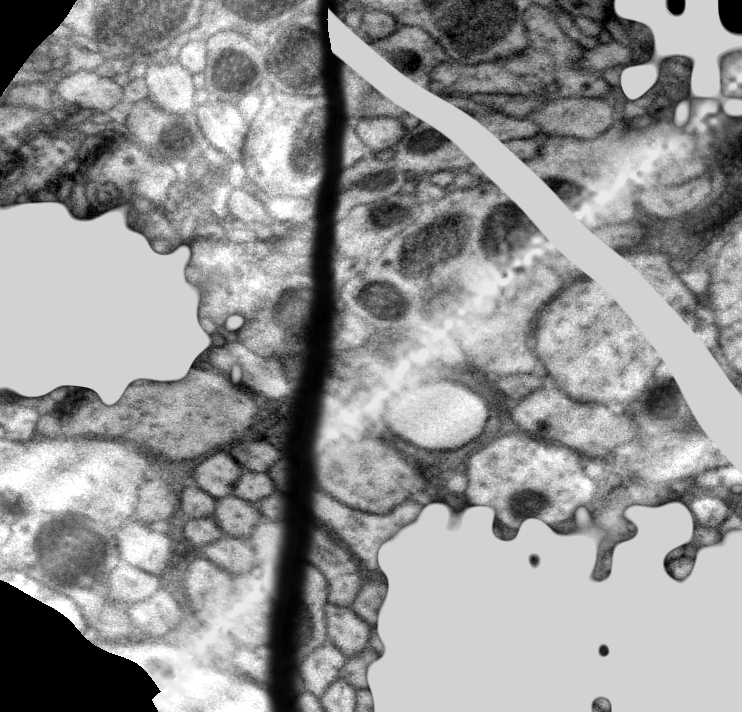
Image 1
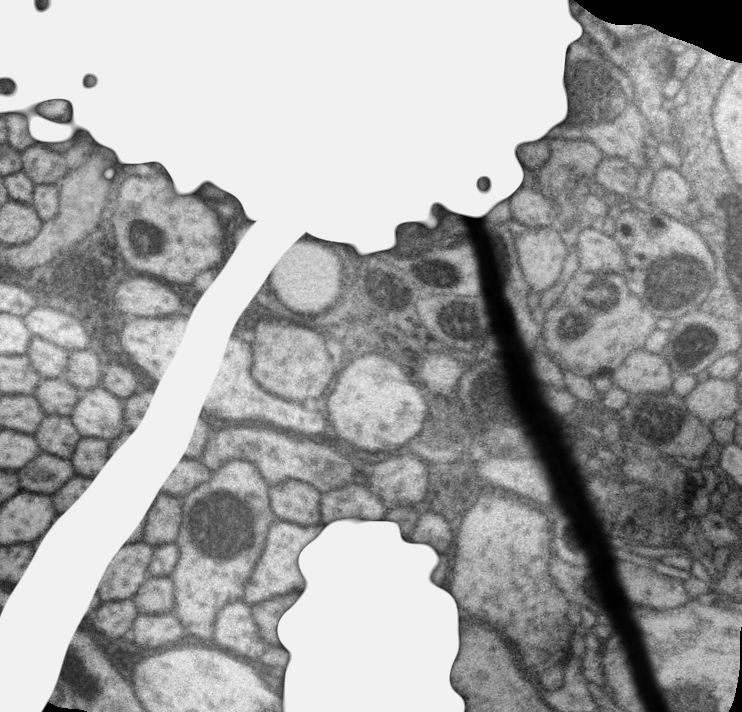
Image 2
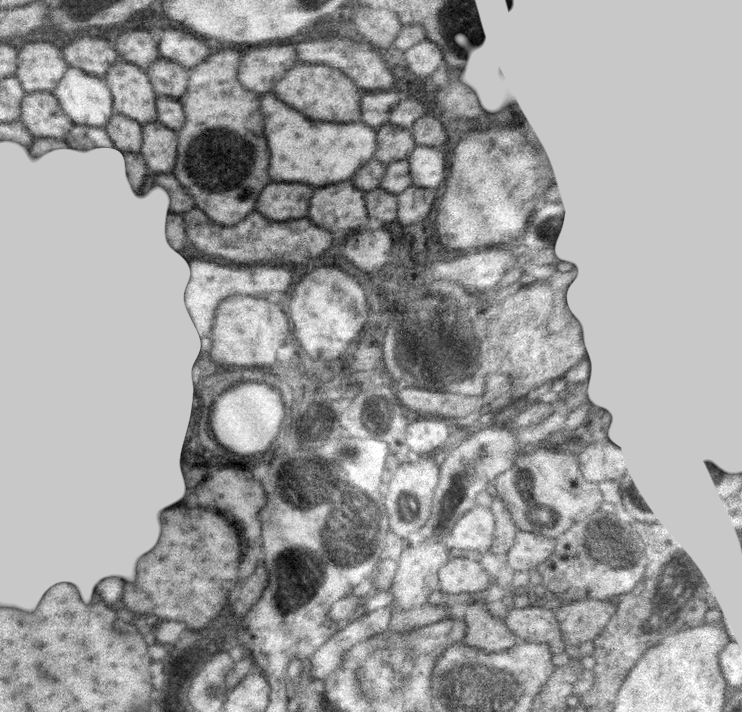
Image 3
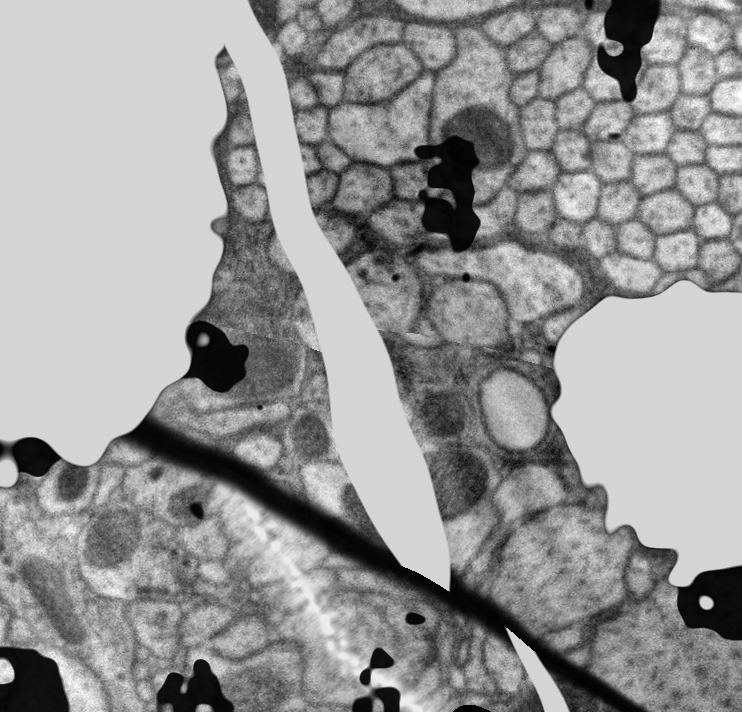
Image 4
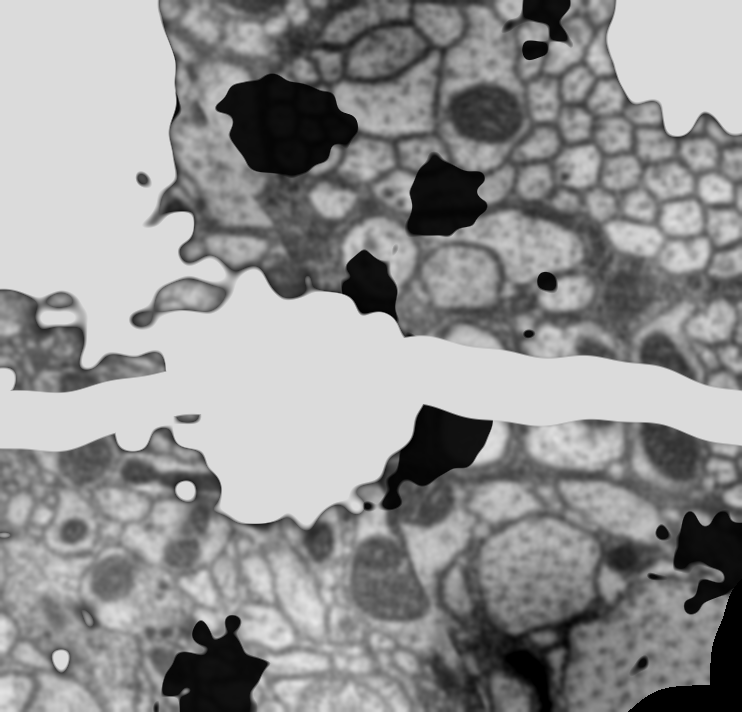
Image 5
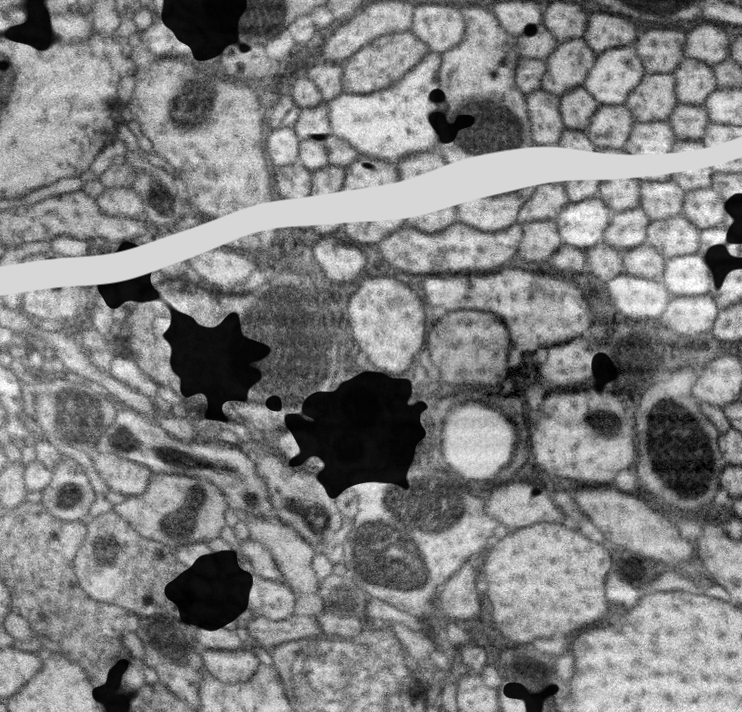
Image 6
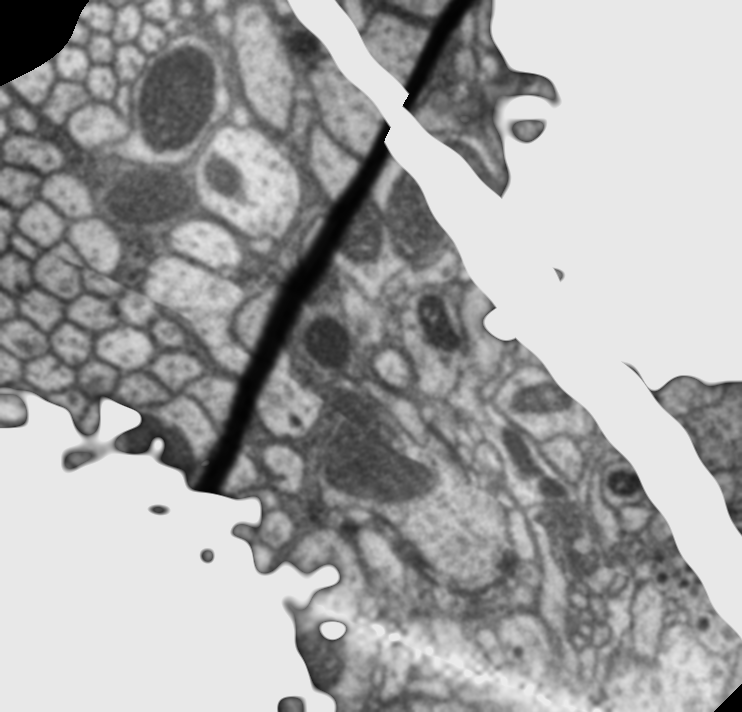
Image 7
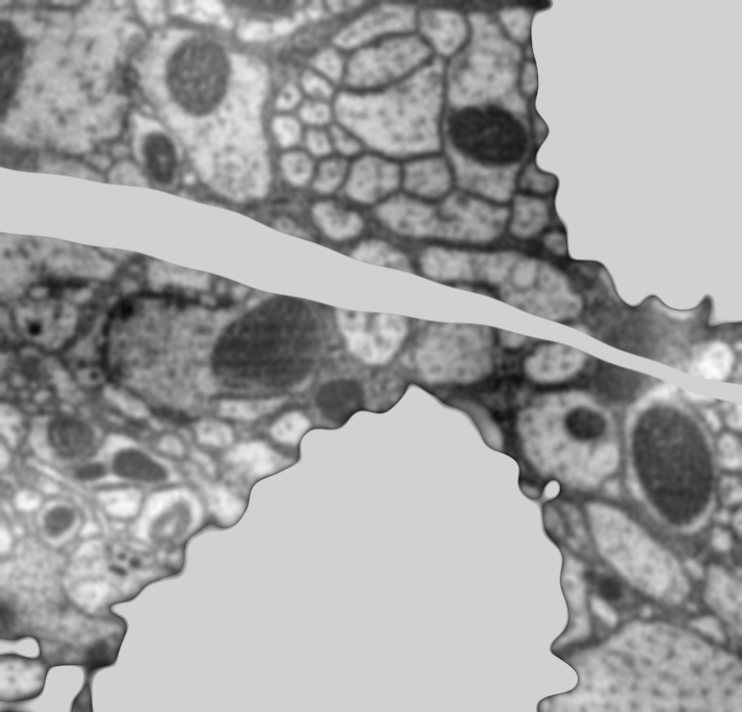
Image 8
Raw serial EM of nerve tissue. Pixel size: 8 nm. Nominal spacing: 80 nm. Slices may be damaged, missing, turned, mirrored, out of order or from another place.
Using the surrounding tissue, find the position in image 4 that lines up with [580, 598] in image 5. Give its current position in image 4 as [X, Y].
[605, 593]

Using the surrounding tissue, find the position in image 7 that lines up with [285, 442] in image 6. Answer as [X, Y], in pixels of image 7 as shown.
[405, 380]

